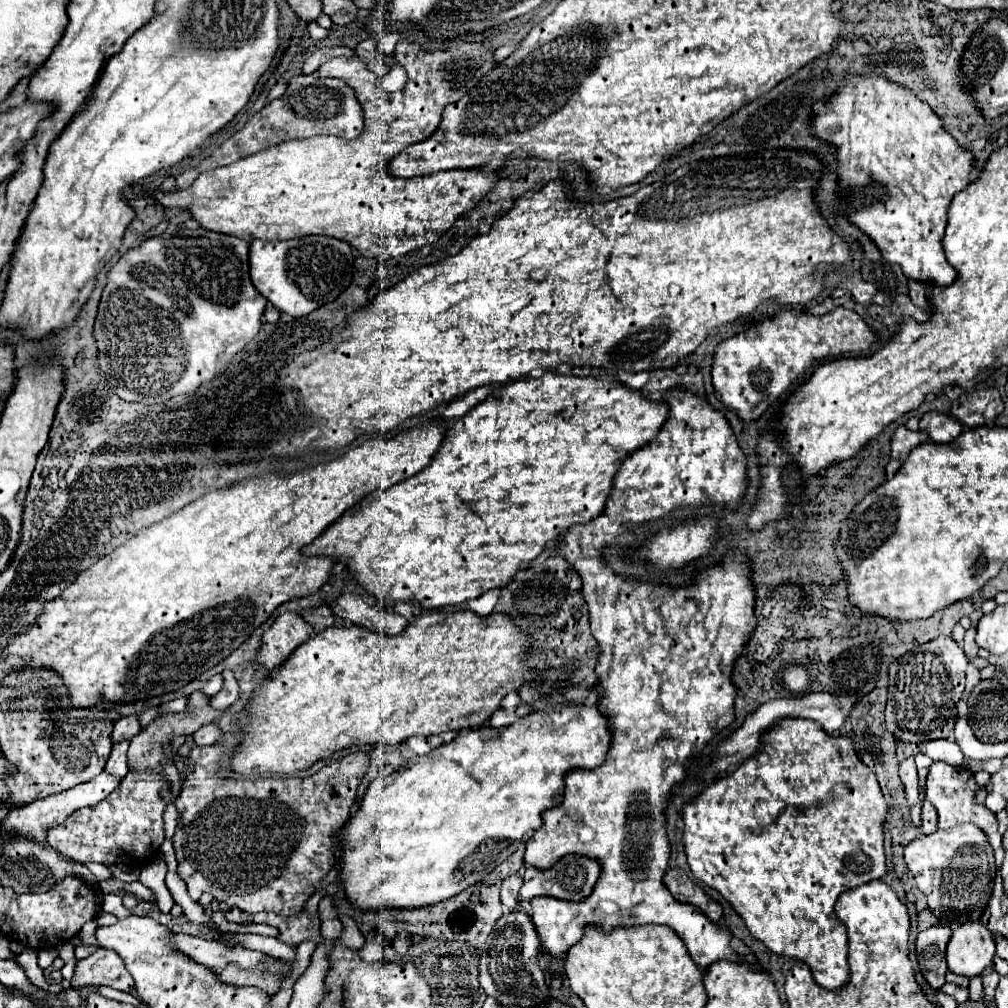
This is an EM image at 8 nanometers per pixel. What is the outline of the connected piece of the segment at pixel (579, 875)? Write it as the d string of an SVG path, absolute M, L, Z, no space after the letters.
M566 855L562 861L558 861L552 869L546 869L546 871L540 871L540 869L528 865L524 875L522 875L524 883L520 887L518 899L530 901L532 897L550 895L550 897L566 899L566 901L582 901L592 893L598 877L600 877L600 865L594 859L588 859L588 857L582 857L582 855Z

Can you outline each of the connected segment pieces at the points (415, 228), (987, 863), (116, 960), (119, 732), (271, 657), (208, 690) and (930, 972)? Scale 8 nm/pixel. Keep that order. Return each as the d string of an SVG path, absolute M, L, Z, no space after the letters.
M432 39L432 41L424 41L424 43L416 43L416 41L400 41L396 45L396 51L392 57L386 57L380 53L380 59L386 63L386 65L402 65L408 73L408 83L404 87L404 91L400 93L388 93L380 87L378 83L378 75L366 65L366 61L358 55L354 57L334 57L330 61L326 61L316 73L320 77L336 77L336 79L342 79L350 89L354 89L354 95L358 99L358 103L362 105L364 109L364 131L360 133L360 137L356 137L354 141L344 141L344 139L338 139L338 137L330 137L330 135L314 135L306 141L286 141L286 143L280 143L280 145L274 145L266 151L260 151L260 153L254 153L246 159L240 159L232 165L226 165L226 167L218 167L218 169L212 169L208 173L202 173L200 179L196 183L192 183L188 189L184 191L174 191L174 193L162 193L162 191L156 191L154 193L154 199L164 205L164 207L180 207L180 209L190 209L192 217L204 227L204 229L210 229L210 231L218 231L218 233L230 233L230 235L236 235L236 237L242 237L246 239L246 243L252 243L254 239L292 239L292 237L302 237L302 235L330 235L330 237L338 237L338 239L344 239L348 241L354 249L358 249L364 257L400 257L400 255L406 255L414 249L420 249L428 243L436 243L454 223L456 219L460 219L464 213L472 211L474 207L478 207L478 203L488 195L488 191L498 183L500 179L500 173L498 171L484 171L484 169L450 169L450 171L442 171L442 173L432 173L432 175L426 175L426 177L410 177L410 179L400 179L400 177L394 177L390 175L388 171L384 171L384 163L390 163L396 155L400 155L402 149L414 145L414 143L420 143L424 139L428 139L432 133L436 133L436 129L440 127L440 121L442 121L442 113L448 105L460 101L482 77L486 77L496 65L496 57L494 57L494 49L490 45L484 45L482 41L460 41L460 39Z
M962 823L948 831L938 829L932 835L918 837L904 849L904 859L914 873L916 885L928 897L928 907L940 919L946 919L952 929L968 919L976 919L984 911L992 895L996 863L988 837L978 825Z
M98 949L94 955L78 961L72 987L82 985L108 985L120 991L132 991L132 975L128 973L122 957L110 949Z
M136 713L122 717L116 721L114 731L112 731L112 741L122 741L122 739L132 739L140 731L140 719Z
M286 611L276 617L272 627L264 633L262 645L256 653L256 663L266 671L276 671L292 651L310 639L312 625L294 611Z
M216 673L214 677L210 677L210 679L204 683L202 693L206 693L208 697L212 697L212 695L216 695L216 693L222 689L222 683L224 683L224 677L222 677L220 673Z
M932 925L924 931L920 931L916 939L916 951L918 951L918 963L926 977L926 981L940 989L944 985L944 975L948 971L946 965L946 943L950 939L950 927L948 925Z

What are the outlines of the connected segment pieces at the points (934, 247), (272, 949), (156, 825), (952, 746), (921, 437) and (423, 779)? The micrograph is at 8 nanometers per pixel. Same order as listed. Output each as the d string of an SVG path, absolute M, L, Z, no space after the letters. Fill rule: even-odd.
M846 77L846 79L842 81L842 87L840 87L838 91L840 91L838 97L814 105L816 119L812 121L812 131L814 131L820 139L826 139L826 141L838 145L838 175L844 179L842 187L866 187L866 189L868 189L866 197L868 197L868 199L878 199L878 201L874 201L872 205L860 207L860 209L856 209L856 211L848 211L848 219L850 219L858 229L862 229L862 231L878 245L878 249L882 251L882 257L884 257L886 261L898 263L898 265L902 267L902 273L904 273L908 279L922 281L922 283L932 283L932 285L936 283L936 287L948 287L948 285L952 285L952 283L958 279L958 271L956 271L956 269L946 261L946 257L944 257L942 237L944 237L944 229L946 229L946 221L948 221L948 207L950 207L954 195L960 193L962 189L966 189L966 187L970 185L968 175L970 175L970 171L974 169L976 157L974 157L968 149L960 147L960 143L944 129L942 119L940 119L924 101L920 101L914 93L910 93L910 91L904 89L904 87L900 87L898 83L888 81L886 77ZM872 179L876 179L876 183L882 185L882 193L878 193L878 185L872 185Z
M234 935L238 941L242 941L248 949L262 951L272 957L284 957L286 961L294 961L296 949L286 947L284 943L278 943L274 937L262 937L262 935Z
M129 771L120 787L111 794L110 801L98 803L94 809L78 809L68 821L46 831L54 847L64 851L74 861L82 863L104 863L104 865L126 865L130 869L140 869L142 861L148 865L164 843L164 821L162 813L166 803L162 799L162 789L166 781L156 771Z
M936 739L936 741L928 741L920 745L920 751L926 753L928 757L932 757L934 761L946 761L952 765L962 765L964 763L964 753L960 751L960 747L952 741L952 739Z
M900 425L896 429L896 433L892 435L892 459L900 459L904 461L908 457L908 453L920 445L930 441L930 437L922 431L910 431L906 425Z
M562 705L560 709L552 711L532 711L526 717L518 719L512 725L506 727L490 727L484 725L476 731L468 731L466 735L454 737L450 743L444 743L422 757L412 757L406 761L398 771L384 779L376 779L366 789L366 795L362 799L362 805L358 813L350 819L350 823L340 831L340 843L342 843L342 887L348 895L348 899L360 907L360 909L414 909L414 907L426 907L430 903L440 903L442 899L448 899L450 895L456 895L464 891L466 887L478 883L488 875L494 867L498 867L506 857L510 857L518 845L522 843L524 835L528 831L534 831L542 825L542 813L558 807L564 799L564 777L572 769L594 769L606 761L608 749L612 745L612 729L610 719L606 713L598 709L598 705Z

